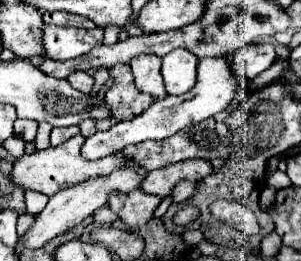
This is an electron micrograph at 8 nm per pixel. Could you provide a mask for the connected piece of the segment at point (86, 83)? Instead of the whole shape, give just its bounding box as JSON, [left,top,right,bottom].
[68,71,94,93]

